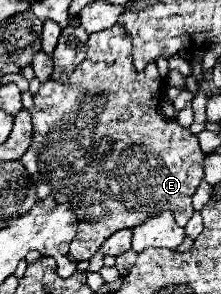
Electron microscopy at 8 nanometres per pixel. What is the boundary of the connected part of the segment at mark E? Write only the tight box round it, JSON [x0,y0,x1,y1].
[21,24,205,262]

